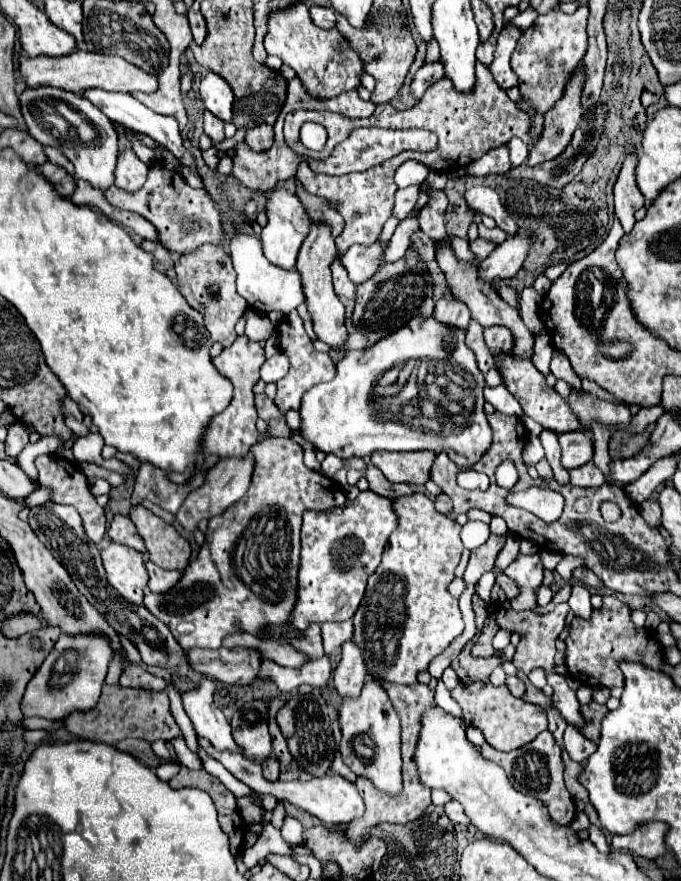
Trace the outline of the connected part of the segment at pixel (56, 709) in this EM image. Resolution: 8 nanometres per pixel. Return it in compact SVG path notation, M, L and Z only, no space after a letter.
M61 635L53 647L53 653L43 661L41 669L33 675L21 701L25 717L65 719L73 711L91 711L101 695L101 687L107 675L113 651L101 637L65 637Z

